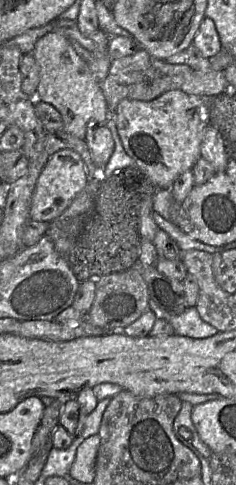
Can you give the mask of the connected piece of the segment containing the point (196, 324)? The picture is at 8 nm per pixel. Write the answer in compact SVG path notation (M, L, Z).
M150 298L149 310L156 315L157 319L167 320L173 326L175 334L179 336L203 339L219 332L214 326L202 320L195 307L187 308L180 315L171 315L158 307Z

